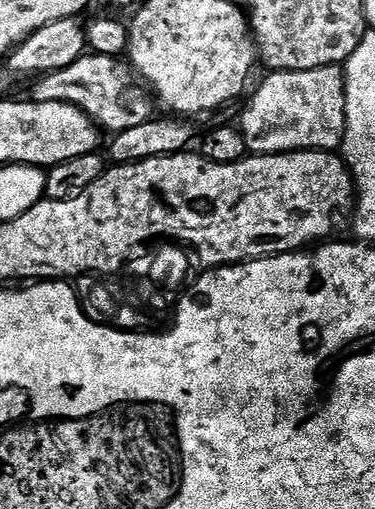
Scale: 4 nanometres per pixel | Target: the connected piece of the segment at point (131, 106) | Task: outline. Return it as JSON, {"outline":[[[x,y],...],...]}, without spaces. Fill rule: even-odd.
{"outline":[[[86,53],[79,61],[67,65],[67,69],[52,71],[34,83],[37,84],[33,87],[32,98],[36,102],[63,101],[75,105],[87,112],[105,133],[133,129],[137,125],[143,125],[155,115],[154,100],[150,92],[135,78],[130,64],[111,55]]]}

